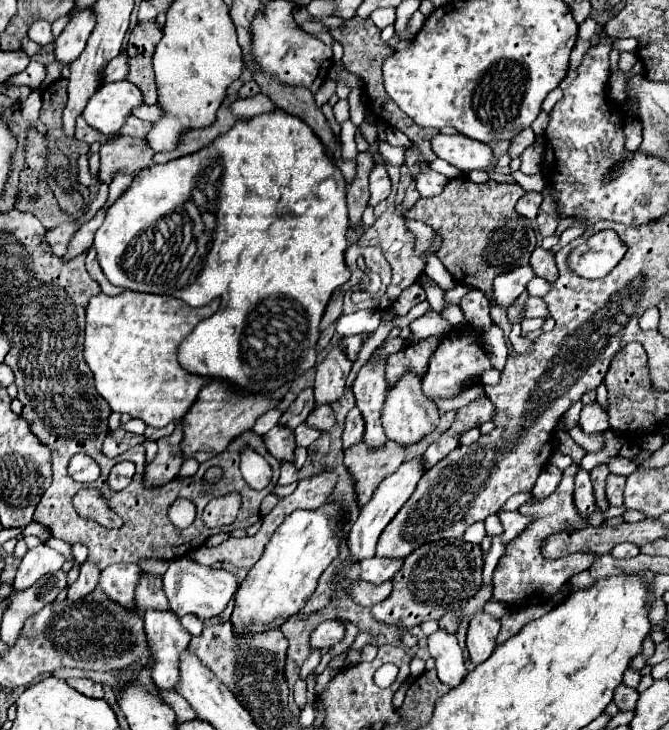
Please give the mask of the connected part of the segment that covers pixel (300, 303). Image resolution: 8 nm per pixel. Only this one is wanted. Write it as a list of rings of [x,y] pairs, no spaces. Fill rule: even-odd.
[[[277,109],[275,113],[265,113],[259,117],[251,117],[245,123],[233,125],[211,149],[203,149],[203,153],[193,153],[191,157],[181,157],[165,165],[153,165],[135,179],[131,189],[107,211],[107,217],[103,225],[95,233],[95,251],[97,251],[97,261],[105,273],[105,277],[123,289],[131,291],[141,291],[141,293],[157,293],[157,295],[171,295],[187,305],[207,305],[215,297],[221,299],[221,305],[215,315],[209,319],[203,319],[181,343],[177,349],[177,361],[179,365],[193,375],[201,375],[207,379],[215,381],[225,381],[231,387],[251,393],[251,395],[269,395],[283,387],[285,383],[291,383],[305,371],[309,371],[315,365],[317,359],[317,339],[321,335],[319,323],[325,313],[325,307],[331,299],[331,293],[343,285],[349,279],[349,269],[345,265],[345,249],[347,249],[347,227],[349,227],[349,217],[347,217],[347,203],[345,203],[345,179],[341,171],[327,159],[323,151],[323,143],[299,121],[297,117],[291,117],[289,113],[283,113]],[[189,243],[197,243],[197,253],[193,255],[191,263],[187,269],[183,269],[181,257],[187,251]]]

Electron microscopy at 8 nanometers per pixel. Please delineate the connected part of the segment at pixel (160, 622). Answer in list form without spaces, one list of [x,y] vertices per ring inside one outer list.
[[[147,609],[143,613],[145,633],[155,655],[151,679],[161,689],[173,689],[179,677],[179,655],[189,645],[191,633],[183,629],[179,617],[167,611]]]

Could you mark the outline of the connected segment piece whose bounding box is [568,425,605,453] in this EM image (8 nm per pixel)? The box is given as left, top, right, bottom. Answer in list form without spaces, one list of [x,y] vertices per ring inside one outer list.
[[[579,425],[571,428],[569,431],[572,439],[580,445],[586,452],[598,452],[604,447],[604,435],[603,433],[596,433],[593,435],[587,435],[581,431]]]

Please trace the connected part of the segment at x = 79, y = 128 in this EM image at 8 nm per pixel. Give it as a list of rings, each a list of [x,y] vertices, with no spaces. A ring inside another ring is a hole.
[[[77,117],[77,123],[75,123],[75,139],[79,139],[79,141],[85,141],[85,143],[95,143],[95,141],[99,141],[99,143],[105,143],[105,141],[109,141],[111,137],[103,137],[101,133],[95,133],[85,121],[83,121],[83,117]]]

